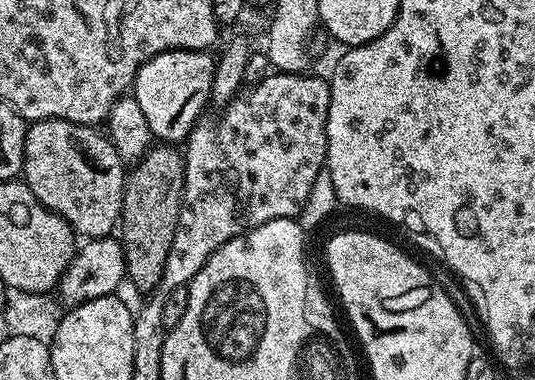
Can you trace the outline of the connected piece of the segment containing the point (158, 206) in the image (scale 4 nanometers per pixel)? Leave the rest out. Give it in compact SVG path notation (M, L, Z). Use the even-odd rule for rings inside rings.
M161 146L149 151L136 165L136 171L130 173L122 195L121 243L125 250L126 277L143 296L158 291L167 255L181 222L185 163L184 157L173 150L176 149Z

